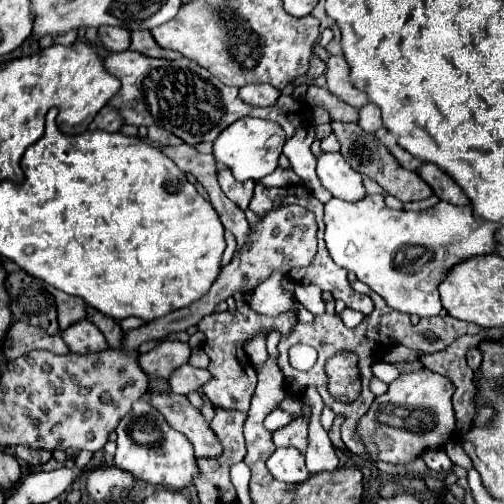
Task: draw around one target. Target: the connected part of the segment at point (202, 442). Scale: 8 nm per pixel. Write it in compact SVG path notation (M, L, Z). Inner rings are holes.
M149 392L149 402L153 408L157 408L167 424L181 432L183 436L189 438L189 442L195 448L195 456L209 456L215 458L221 454L221 444L217 442L213 430L209 428L209 424L203 420L201 412L195 410L189 400L185 396L179 394L165 394L165 392Z

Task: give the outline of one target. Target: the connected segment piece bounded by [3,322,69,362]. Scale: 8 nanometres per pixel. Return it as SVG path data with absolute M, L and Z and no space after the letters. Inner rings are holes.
M13 322L7 336L5 336L5 346L3 346L3 354L7 358L7 362L31 352L31 350L49 350L55 354L67 354L69 348L63 342L63 338L59 334L51 336L47 332L43 332L43 328L35 328L31 324L23 324L23 322Z

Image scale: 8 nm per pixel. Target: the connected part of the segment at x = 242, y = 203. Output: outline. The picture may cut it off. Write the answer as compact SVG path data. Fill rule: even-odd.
M225 168L219 172L219 184L221 184L221 190L225 192L227 198L231 198L241 210L245 210L249 206L249 200L253 196L253 186L255 182L251 180L245 180L245 182L239 182L231 176L231 170Z

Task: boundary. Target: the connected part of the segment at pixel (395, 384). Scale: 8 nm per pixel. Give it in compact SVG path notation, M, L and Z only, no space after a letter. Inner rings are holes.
M431 370L399 374L399 378L389 384L389 390L377 396L365 416L359 418L357 434L361 434L361 442L367 446L367 456L373 462L411 464L427 448L443 448L456 433L452 405L454 392L455 387L449 378ZM377 426L383 426L383 432L375 434Z

